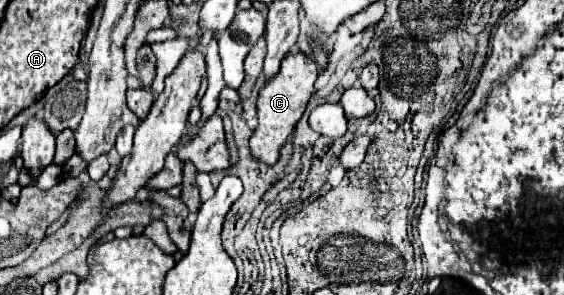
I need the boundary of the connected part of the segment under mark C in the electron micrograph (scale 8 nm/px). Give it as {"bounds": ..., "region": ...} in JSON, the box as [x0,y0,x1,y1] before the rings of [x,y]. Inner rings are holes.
{"bounds":[251,52,317,164],"region":[[[303,52],[299,54],[287,54],[281,70],[265,82],[265,86],[259,92],[257,98],[257,116],[259,116],[259,126],[255,134],[251,136],[251,152],[255,158],[259,158],[265,164],[275,164],[279,158],[281,146],[287,142],[287,138],[293,134],[295,124],[301,120],[305,106],[313,94],[313,84],[317,80],[317,64]]]}

